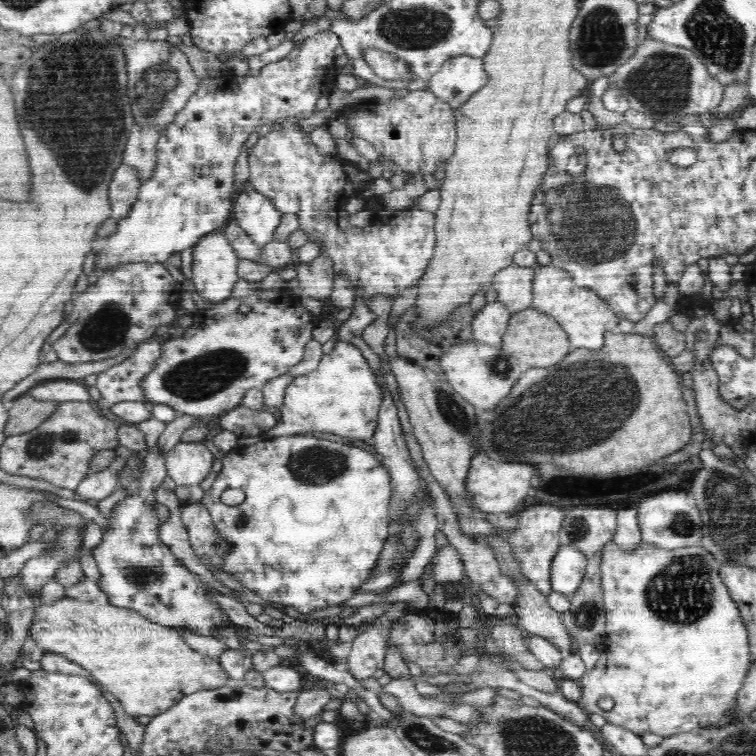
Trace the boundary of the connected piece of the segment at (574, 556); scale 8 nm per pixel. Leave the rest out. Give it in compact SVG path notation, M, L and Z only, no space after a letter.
M562 544L551 564L552 591L569 597L580 589L586 575L588 557L571 544Z

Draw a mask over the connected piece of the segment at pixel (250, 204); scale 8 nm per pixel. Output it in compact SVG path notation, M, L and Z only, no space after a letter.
M253 187L246 192L237 193L231 218L238 221L255 244L264 247L276 240L276 230L282 215L272 199L260 194Z

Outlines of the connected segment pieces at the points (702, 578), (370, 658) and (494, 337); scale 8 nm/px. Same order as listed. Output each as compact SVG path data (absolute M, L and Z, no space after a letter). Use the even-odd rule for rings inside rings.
M614 541L606 543L601 550L600 570L602 574L602 589L604 590L604 607L606 614L606 625L604 641L598 645L602 651L603 659L598 662L597 666L592 670L586 670L580 678L582 698L580 704L590 714L598 714L605 718L610 724L614 724L622 729L626 728L634 734L643 735L646 732L658 734L658 736L672 736L672 734L682 734L692 732L692 730L702 729L710 725L722 723L730 713L736 710L735 704L737 694L739 693L742 680L748 672L749 666L753 663L751 651L749 648L748 631L745 623L741 618L738 606L732 601L728 588L718 576L718 560L704 548L698 546L685 546L676 550L664 550L654 545L639 542L634 550L627 551L620 549ZM600 698L612 698L614 708L612 710L602 710L598 705Z
M397 602L390 611L378 618L370 628L354 640L347 657L349 672L360 680L372 678L376 670L384 668L387 655L389 630L394 626L394 620L402 618L415 609L406 602Z
M498 300L486 303L471 320L473 340L491 347L501 348L502 339L512 315L513 312L506 309L504 304Z

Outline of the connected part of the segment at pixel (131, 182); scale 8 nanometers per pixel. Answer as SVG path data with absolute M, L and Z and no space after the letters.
M122 164L108 184L108 199L110 199L110 216L120 220L128 216L132 204L138 198L141 180L137 171Z

